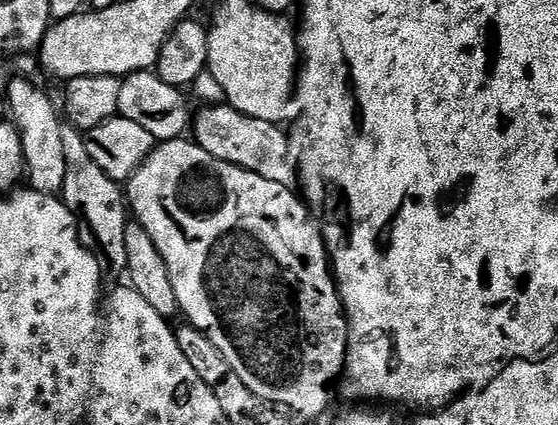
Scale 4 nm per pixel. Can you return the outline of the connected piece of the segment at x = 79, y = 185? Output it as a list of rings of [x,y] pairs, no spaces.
[[[64,124],[62,130],[63,155],[66,156],[66,176],[62,189],[62,200],[72,211],[81,225],[80,241],[96,255],[96,259],[105,267],[112,270],[123,271],[127,267],[126,254],[126,228],[130,221],[130,210],[126,205],[126,194],[121,183],[115,182],[102,168],[98,168],[98,163],[90,157],[90,151],[84,143],[84,134],[71,124]]]

